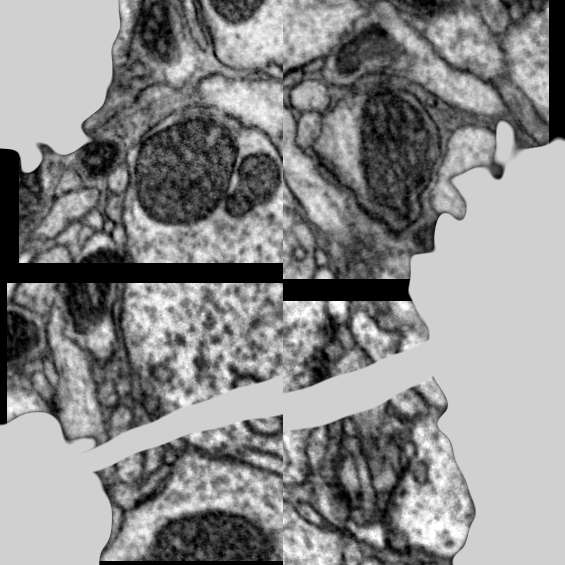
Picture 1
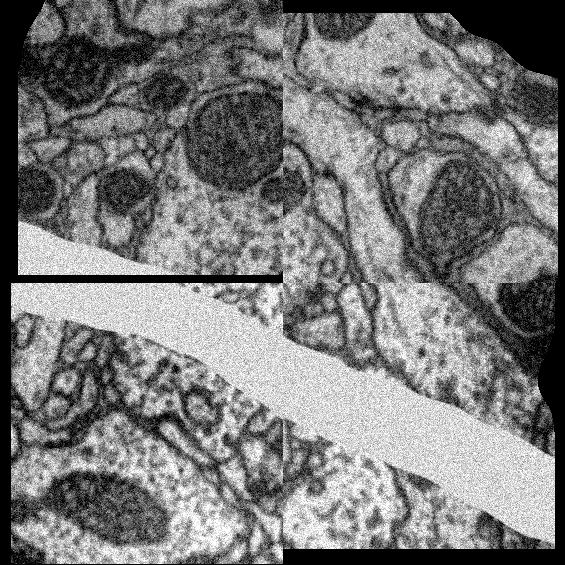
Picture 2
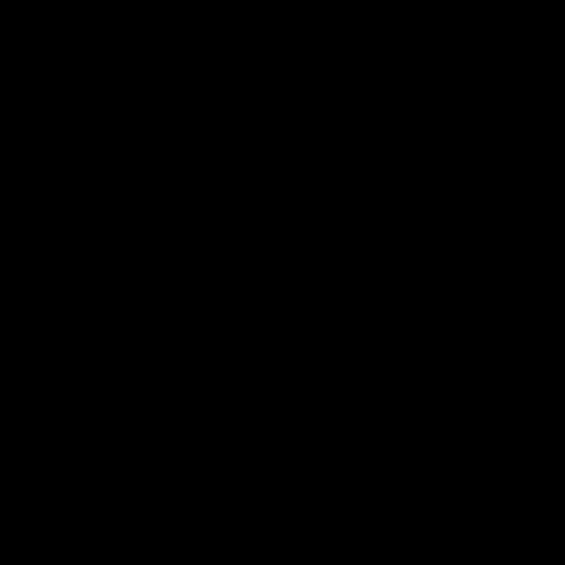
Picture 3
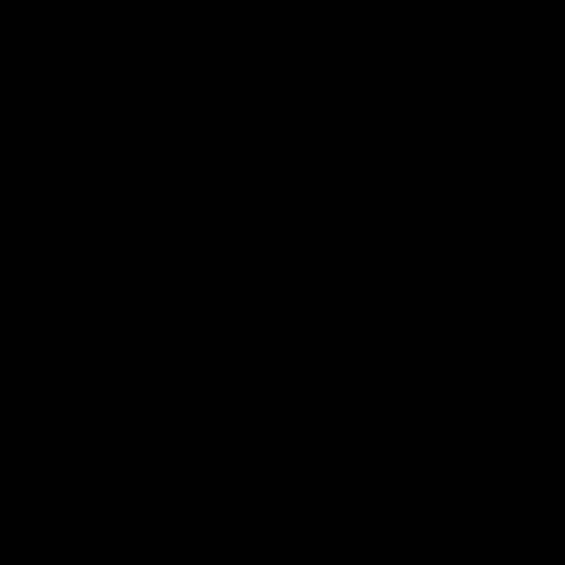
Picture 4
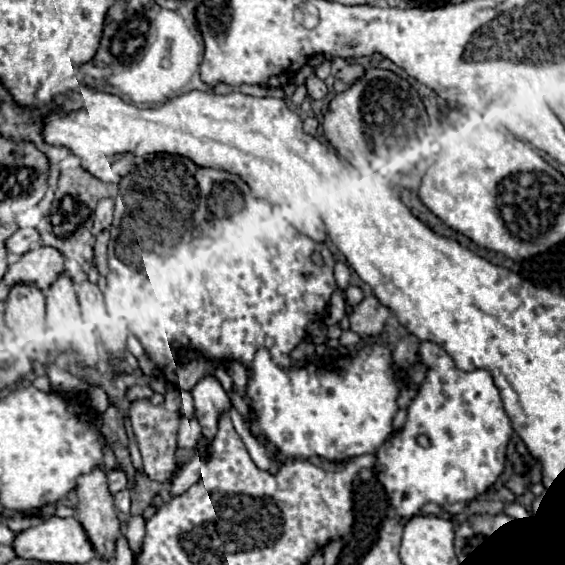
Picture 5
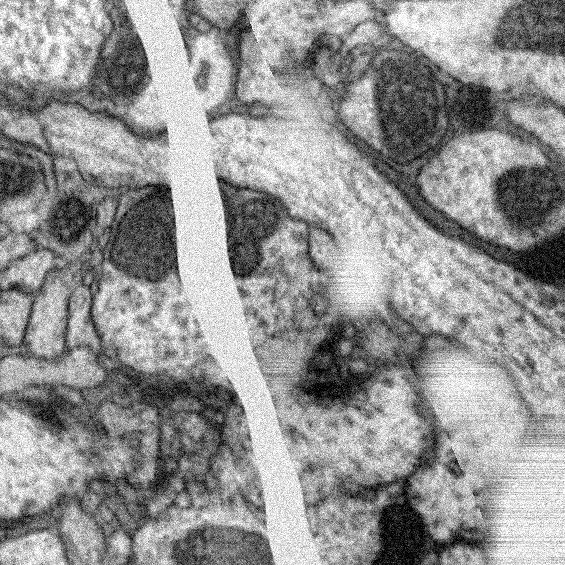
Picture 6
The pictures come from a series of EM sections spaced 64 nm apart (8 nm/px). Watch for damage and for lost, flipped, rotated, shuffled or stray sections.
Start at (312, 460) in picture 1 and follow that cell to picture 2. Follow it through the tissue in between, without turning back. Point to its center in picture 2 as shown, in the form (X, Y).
(260, 424)

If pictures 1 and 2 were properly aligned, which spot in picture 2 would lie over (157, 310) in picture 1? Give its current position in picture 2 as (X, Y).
(177, 240)

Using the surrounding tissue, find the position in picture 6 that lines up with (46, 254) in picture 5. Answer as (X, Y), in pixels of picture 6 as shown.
(48, 257)

